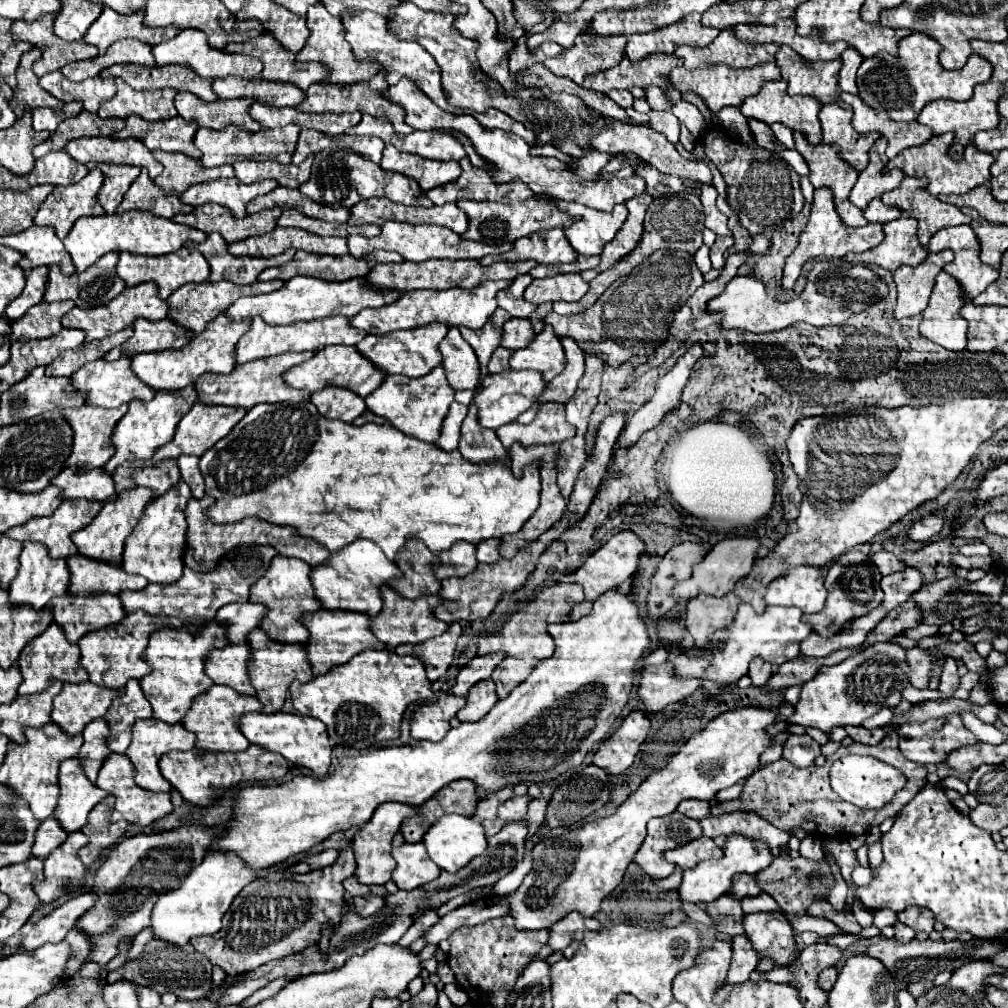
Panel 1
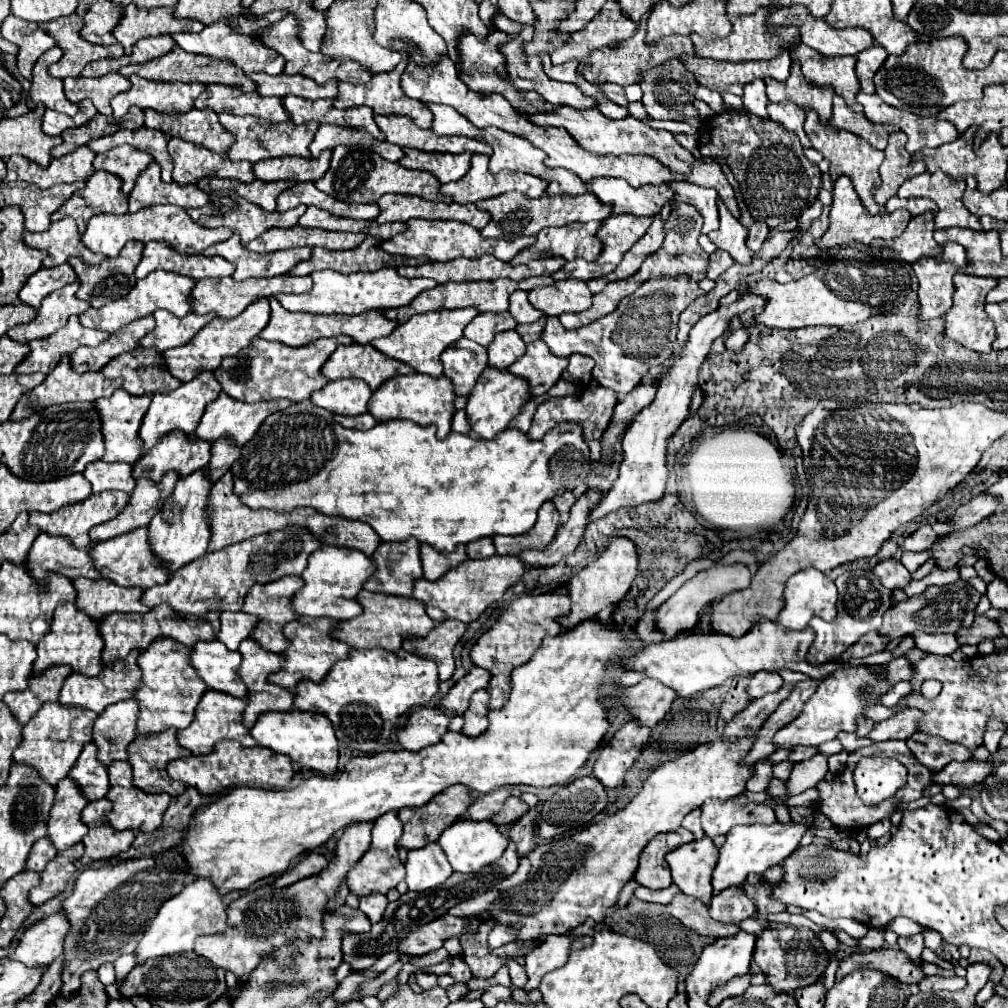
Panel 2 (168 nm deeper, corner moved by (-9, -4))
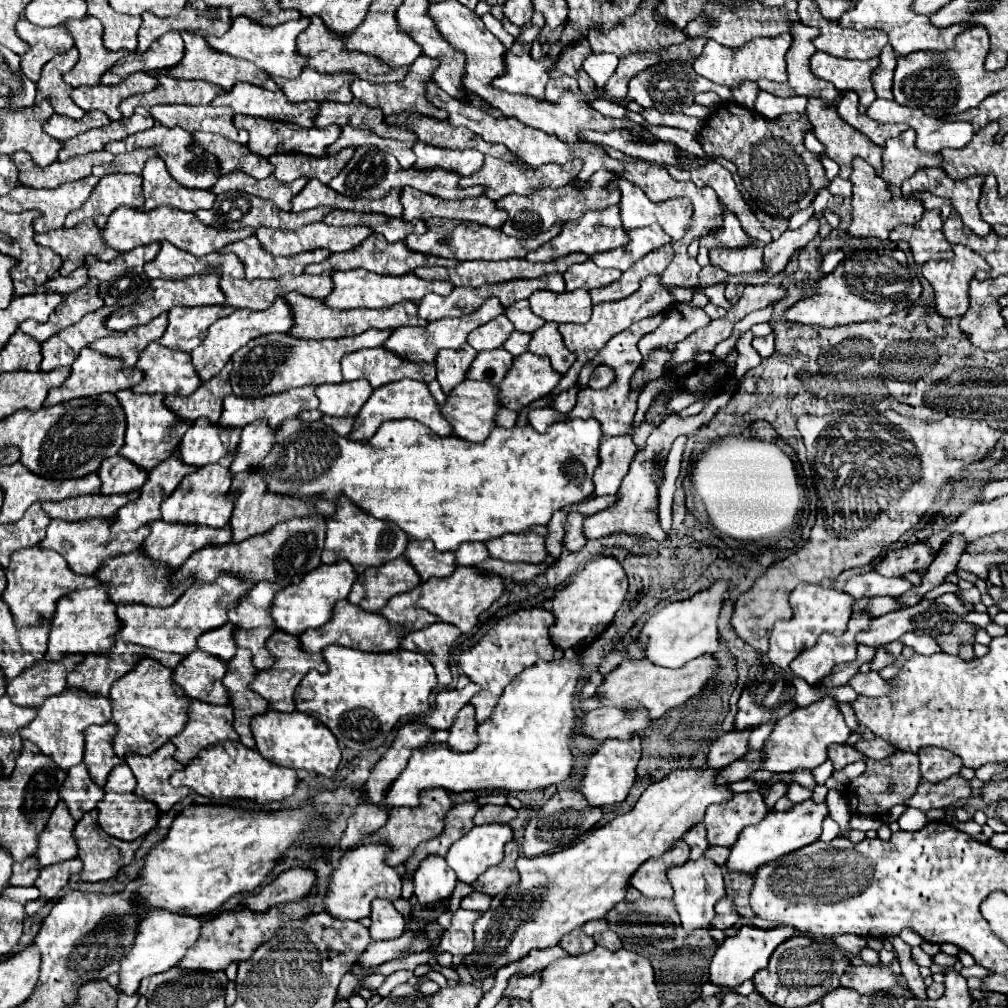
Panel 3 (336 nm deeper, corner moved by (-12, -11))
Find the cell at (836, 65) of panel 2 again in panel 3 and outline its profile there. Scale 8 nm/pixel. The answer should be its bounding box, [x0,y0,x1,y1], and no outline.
[810,52,878,114]

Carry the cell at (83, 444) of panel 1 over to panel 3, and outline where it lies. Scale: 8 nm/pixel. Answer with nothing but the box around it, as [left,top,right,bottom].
[116,390,190,472]

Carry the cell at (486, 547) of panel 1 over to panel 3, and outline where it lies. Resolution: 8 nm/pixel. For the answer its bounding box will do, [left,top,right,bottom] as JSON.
[456,542,488,566]

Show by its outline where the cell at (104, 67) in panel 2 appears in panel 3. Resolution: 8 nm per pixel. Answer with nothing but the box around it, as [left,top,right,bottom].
[100,32,184,84]

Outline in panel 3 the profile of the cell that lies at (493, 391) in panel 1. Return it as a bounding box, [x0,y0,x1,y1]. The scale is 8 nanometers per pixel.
[442,380,502,442]

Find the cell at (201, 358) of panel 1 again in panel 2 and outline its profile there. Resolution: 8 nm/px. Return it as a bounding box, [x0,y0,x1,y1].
[163,299,269,383]

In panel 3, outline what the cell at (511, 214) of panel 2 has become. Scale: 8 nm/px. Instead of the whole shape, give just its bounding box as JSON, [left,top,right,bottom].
[496,172,620,240]

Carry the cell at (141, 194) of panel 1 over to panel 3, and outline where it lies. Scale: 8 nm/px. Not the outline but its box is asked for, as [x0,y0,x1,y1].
[142,158,214,212]

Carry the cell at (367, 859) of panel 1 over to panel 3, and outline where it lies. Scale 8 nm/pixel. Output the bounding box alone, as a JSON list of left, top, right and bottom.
[324,842,402,920]

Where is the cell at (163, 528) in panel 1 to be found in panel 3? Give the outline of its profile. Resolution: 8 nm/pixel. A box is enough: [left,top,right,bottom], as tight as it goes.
[162,454,232,528]

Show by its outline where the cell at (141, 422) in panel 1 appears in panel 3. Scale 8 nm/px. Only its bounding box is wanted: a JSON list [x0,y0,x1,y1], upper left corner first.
[164,362,232,424]

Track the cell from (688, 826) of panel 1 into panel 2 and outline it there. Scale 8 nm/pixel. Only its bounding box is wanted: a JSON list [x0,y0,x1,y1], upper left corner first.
[635,829,693,889]

